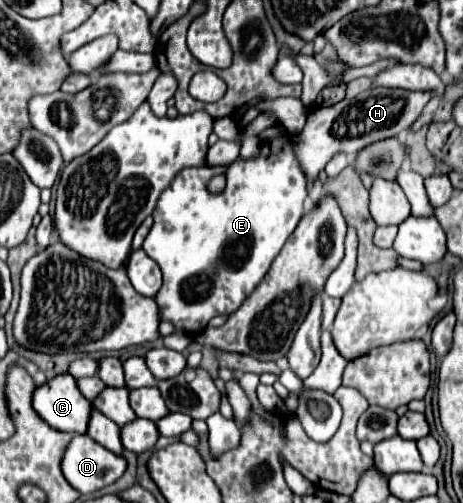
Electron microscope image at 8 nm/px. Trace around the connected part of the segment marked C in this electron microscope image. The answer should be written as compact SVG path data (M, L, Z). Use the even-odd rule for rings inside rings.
M55 376L33 390L33 410L55 430L85 434L91 414L91 402L81 396L75 378Z

